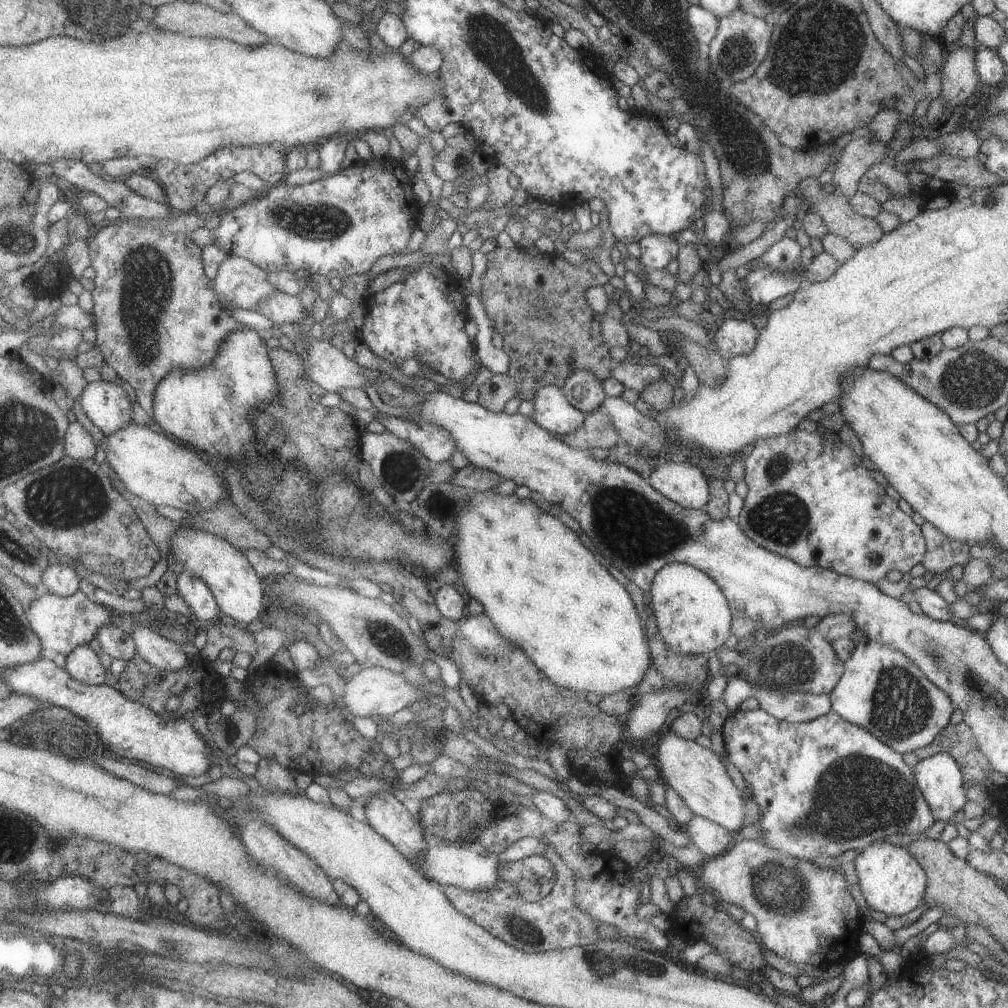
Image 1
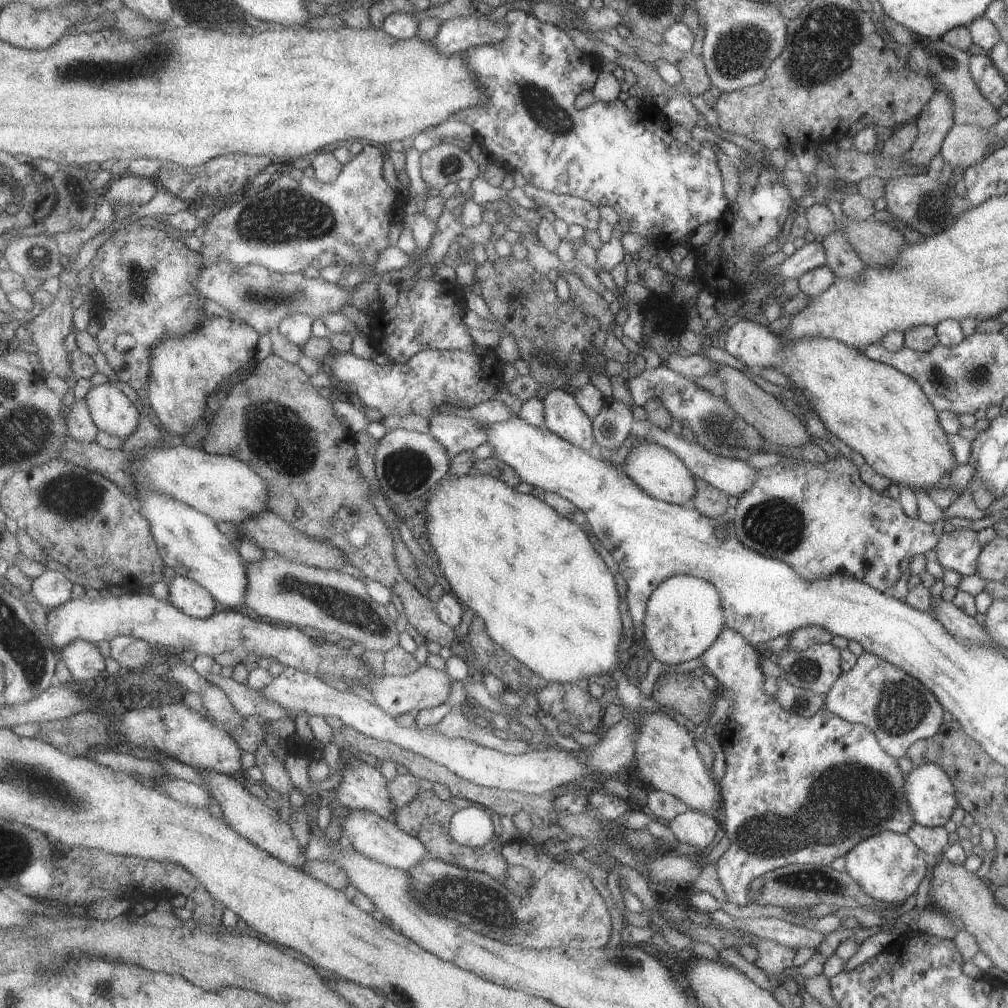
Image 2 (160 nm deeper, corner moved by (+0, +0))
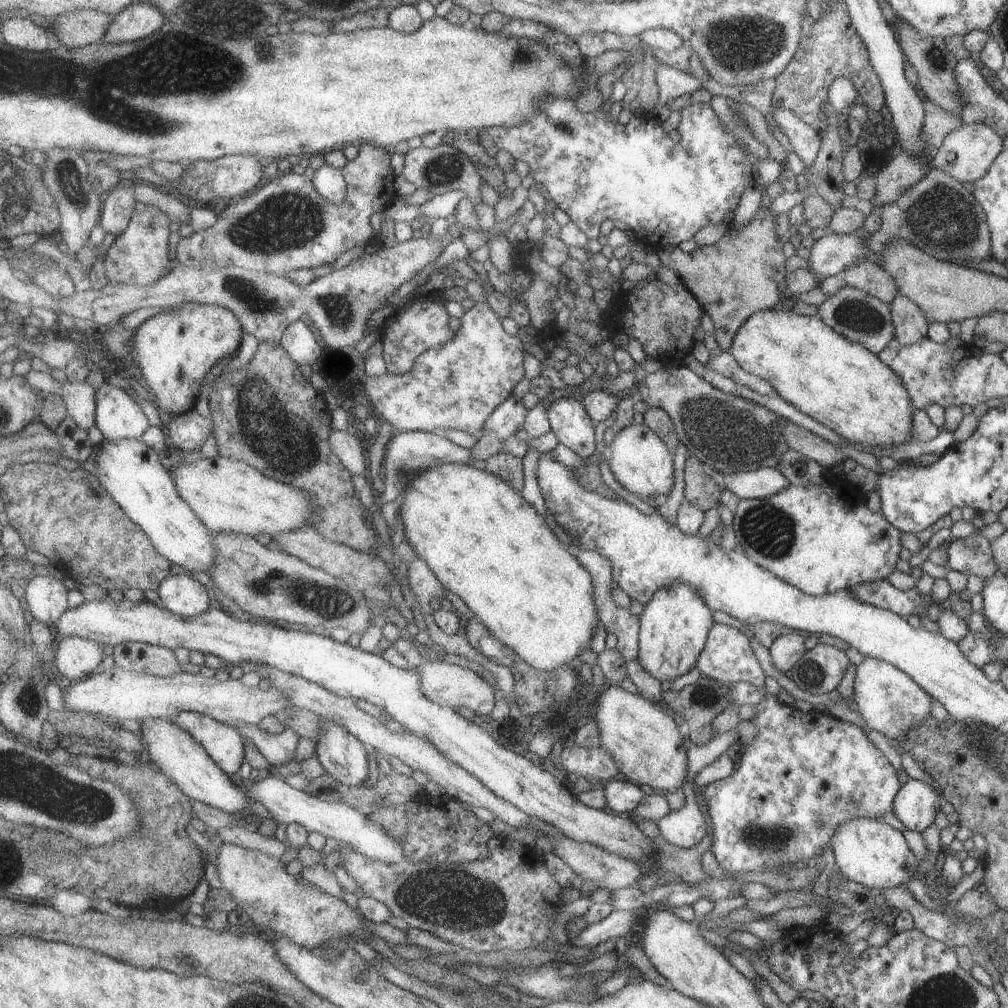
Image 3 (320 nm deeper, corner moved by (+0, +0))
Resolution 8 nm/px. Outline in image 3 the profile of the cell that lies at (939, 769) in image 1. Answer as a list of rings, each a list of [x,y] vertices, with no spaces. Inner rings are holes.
[[[907,780],[893,798],[893,812],[897,816],[897,821],[901,822],[908,833],[921,833],[924,829],[933,824],[935,814],[940,810],[939,794],[929,784],[920,780]]]

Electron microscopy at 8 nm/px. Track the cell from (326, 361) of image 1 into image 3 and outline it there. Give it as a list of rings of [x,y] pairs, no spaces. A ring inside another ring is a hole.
[[[487,303],[473,304],[458,320],[459,328],[453,340],[449,340],[447,344],[437,344],[418,355],[415,366],[407,374],[387,372],[383,376],[368,376],[365,380],[364,394],[369,398],[369,405],[376,414],[391,424],[394,431],[438,433],[443,430],[460,430],[479,439],[485,418],[509,398],[511,388],[524,378],[527,360],[524,358],[521,340],[505,333],[499,317]]]

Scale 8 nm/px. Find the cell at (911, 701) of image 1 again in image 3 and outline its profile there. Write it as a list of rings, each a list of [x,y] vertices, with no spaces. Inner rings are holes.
[[[864,657],[856,666],[853,684],[853,700],[857,712],[867,728],[883,734],[889,745],[897,743],[897,738],[913,730],[917,724],[925,724],[930,714],[931,698],[909,676],[887,662]]]

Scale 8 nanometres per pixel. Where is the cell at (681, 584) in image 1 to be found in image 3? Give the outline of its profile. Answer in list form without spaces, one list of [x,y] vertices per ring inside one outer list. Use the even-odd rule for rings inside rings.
[[[675,582],[669,586],[657,588],[657,591],[653,592],[653,596],[649,602],[644,604],[644,607],[643,613],[638,616],[637,655],[639,665],[656,681],[675,679],[686,674],[694,668],[697,656],[701,653],[707,640],[707,632],[715,624],[712,617],[713,611],[701,600],[701,596],[693,588],[689,588],[689,584],[685,584],[685,582]]]

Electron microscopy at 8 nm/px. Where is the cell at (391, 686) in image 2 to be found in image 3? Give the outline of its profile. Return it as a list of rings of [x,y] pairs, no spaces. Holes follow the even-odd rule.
[[[424,659],[419,664],[418,673],[420,676],[420,688],[423,690],[424,696],[433,704],[453,709],[457,708],[457,706],[470,708],[476,714],[477,718],[486,717],[494,706],[494,690],[492,687],[479,674],[467,668],[447,664],[445,661],[430,663]]]

